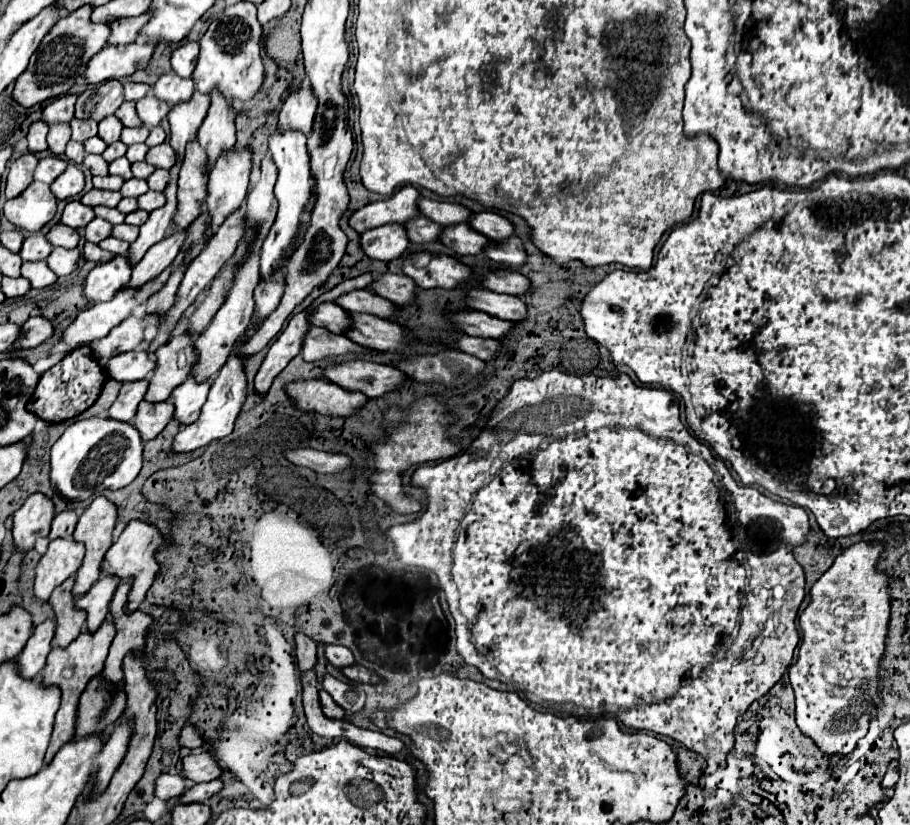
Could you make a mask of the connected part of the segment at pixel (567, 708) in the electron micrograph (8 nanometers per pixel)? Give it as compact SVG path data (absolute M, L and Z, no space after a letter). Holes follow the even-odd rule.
M551 370L551 372L543 372L541 376L531 378L531 380L529 378L515 380L507 398L503 402L499 402L499 406L495 408L495 412L491 414L491 418L487 422L487 428L481 430L477 440L473 440L463 452L459 452L457 456L453 456L449 460L441 460L439 464L431 464L431 466L419 466L415 470L411 482L421 486L427 492L427 496L429 496L427 510L423 512L423 516L419 520L411 522L411 524L403 524L403 526L393 526L393 528L389 528L387 534L395 542L397 556L403 564L427 568L437 574L437 578L445 590L451 614L457 624L457 652L461 654L461 658L467 664L477 666L483 672L483 676L487 676L487 678L497 678L505 684L515 686L515 690L519 694L523 694L525 698L533 698L529 702L551 708L555 714L561 714L561 716L573 714L579 718L595 718L595 716L605 714L605 710L609 710L609 712L615 712L615 718L619 722L623 722L627 728L649 730L655 734L669 736L669 738L681 742L683 746L687 746L689 750L701 754L707 760L707 766L711 766L713 770L725 768L725 756L733 748L733 730L735 730L737 718L741 714L745 714L745 710L751 706L751 702L765 696L775 686L775 682L783 676L783 672L791 664L791 652L795 650L795 646L799 642L795 618L797 618L797 610L805 598L805 572L803 572L801 564L795 560L793 548L803 544L805 536L809 534L809 518L803 508L771 500L769 496L761 494L753 486L737 484L733 480L733 476L727 472L725 464L719 458L711 456L711 450L707 446L703 446L699 440L695 440L687 432L687 428L681 424L679 404L677 404L675 396L667 390L635 386L631 382L631 378L627 378L627 374L599 378L593 374L569 376L559 370ZM725 488L729 492L730 502L724 502L724 496L727 496ZM725 508L737 510L739 526L735 528L733 534L739 540L739 548L745 554L745 560L749 565L741 564L741 560L737 560L737 556L735 556L737 546L733 542L733 536L731 536L731 530L727 524ZM739 610L741 610L739 634L733 640L733 644L729 646L729 650L725 652L725 656L721 660L715 660L715 656L723 648L723 642L737 626ZM773 646L781 650L779 658L773 656Z

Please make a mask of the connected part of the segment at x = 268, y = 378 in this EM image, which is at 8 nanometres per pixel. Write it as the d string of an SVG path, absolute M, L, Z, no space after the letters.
M307 312L295 314L289 320L289 324L285 326L285 330L277 336L277 340L271 344L259 372L255 374L255 380L253 380L255 392L259 396L265 396L273 378L301 352L301 342L303 342L303 336L307 334L307 330L309 330Z

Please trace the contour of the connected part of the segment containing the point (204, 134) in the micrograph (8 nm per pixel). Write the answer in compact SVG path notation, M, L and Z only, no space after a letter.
M211 92L211 106L197 132L197 140L209 154L209 166L215 164L225 148L235 146L235 114L219 92Z

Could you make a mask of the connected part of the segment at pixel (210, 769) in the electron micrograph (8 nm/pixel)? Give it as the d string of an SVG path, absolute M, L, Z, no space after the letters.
M211 752L189 754L181 762L183 762L183 776L187 780L193 780L195 784L199 784L199 782L211 782L211 780L221 776L221 768L213 760Z

